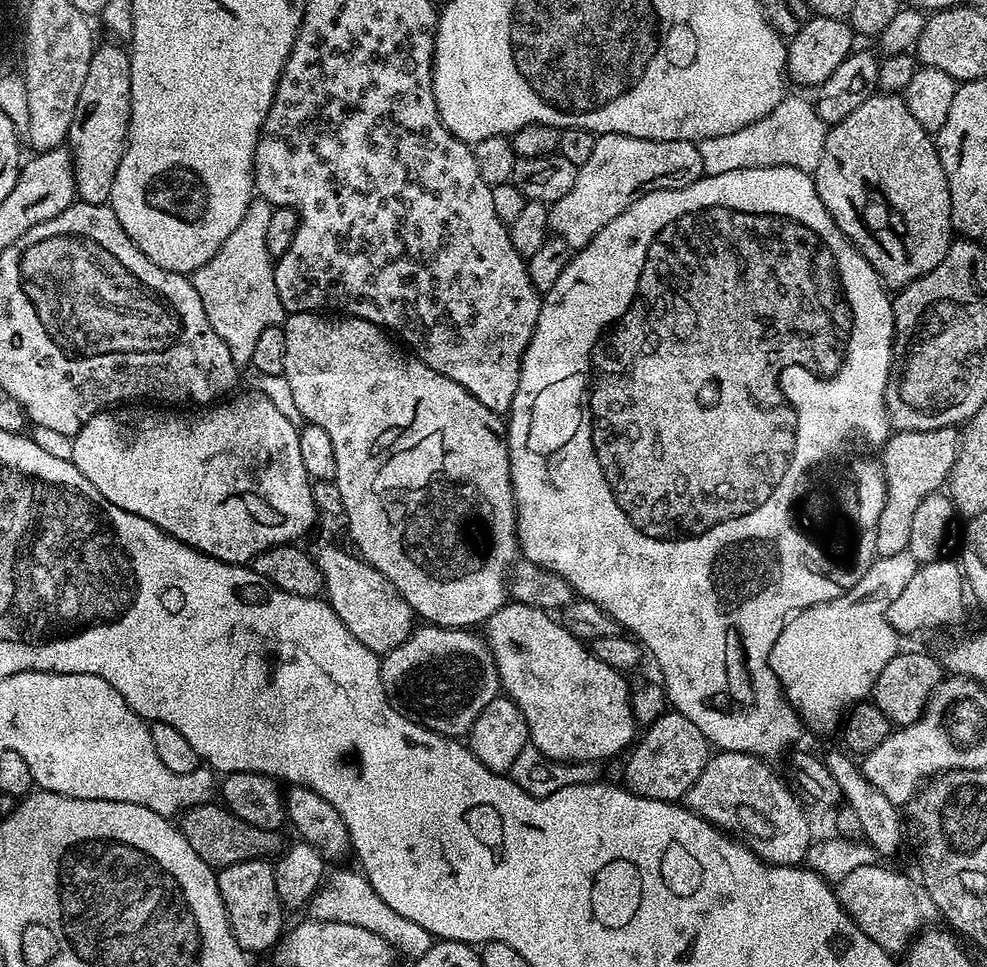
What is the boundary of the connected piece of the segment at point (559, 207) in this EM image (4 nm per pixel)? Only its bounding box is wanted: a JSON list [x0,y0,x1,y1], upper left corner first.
[548,132,703,249]

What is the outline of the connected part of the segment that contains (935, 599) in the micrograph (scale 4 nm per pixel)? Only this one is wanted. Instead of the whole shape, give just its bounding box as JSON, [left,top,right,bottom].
[888,559,966,634]

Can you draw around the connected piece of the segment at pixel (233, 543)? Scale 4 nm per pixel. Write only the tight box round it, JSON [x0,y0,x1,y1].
[70,390,318,565]

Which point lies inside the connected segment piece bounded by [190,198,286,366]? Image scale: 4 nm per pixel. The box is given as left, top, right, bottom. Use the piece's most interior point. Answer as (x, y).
(237, 287)

